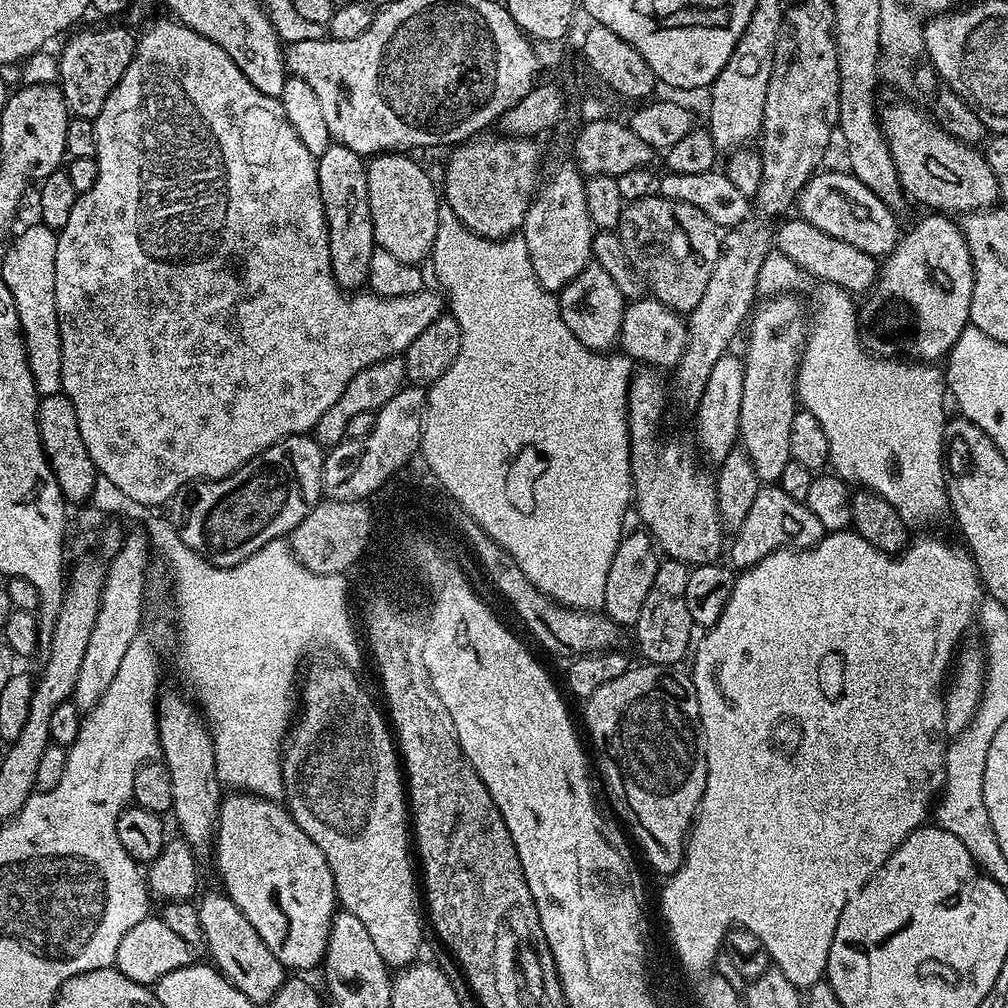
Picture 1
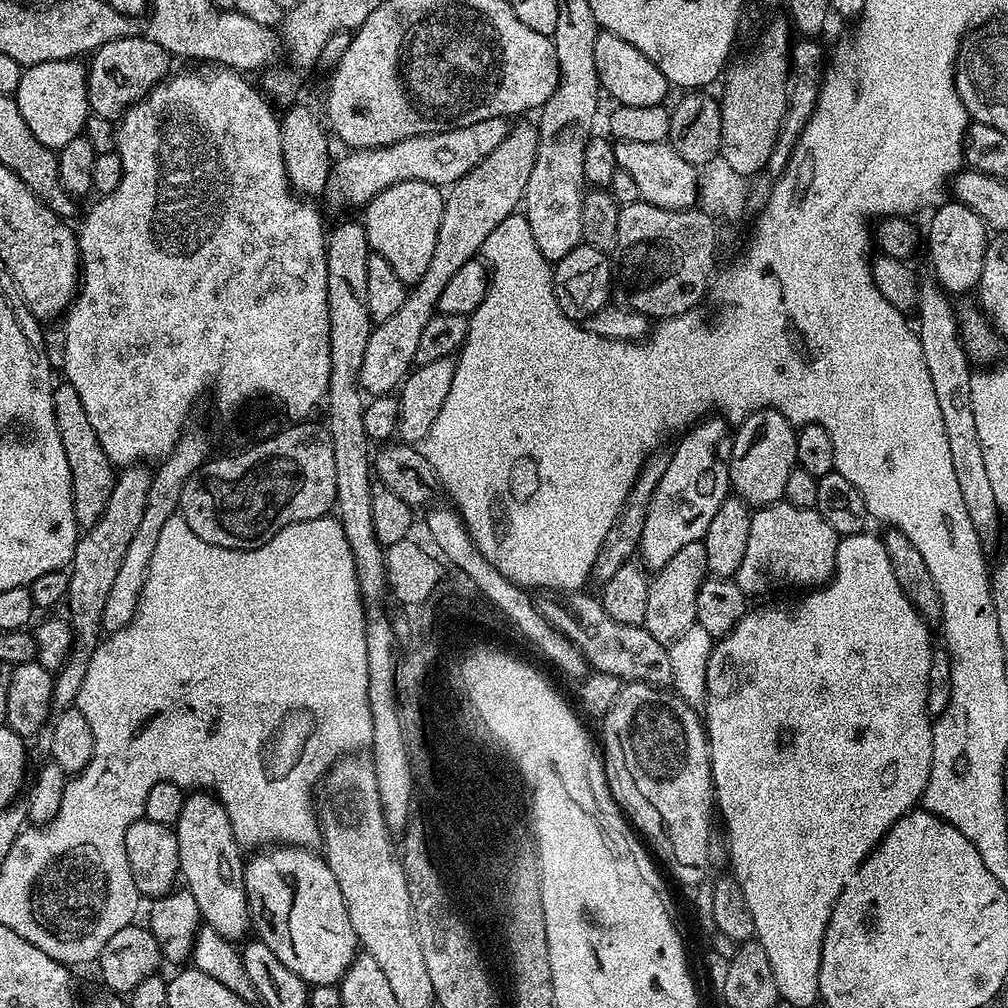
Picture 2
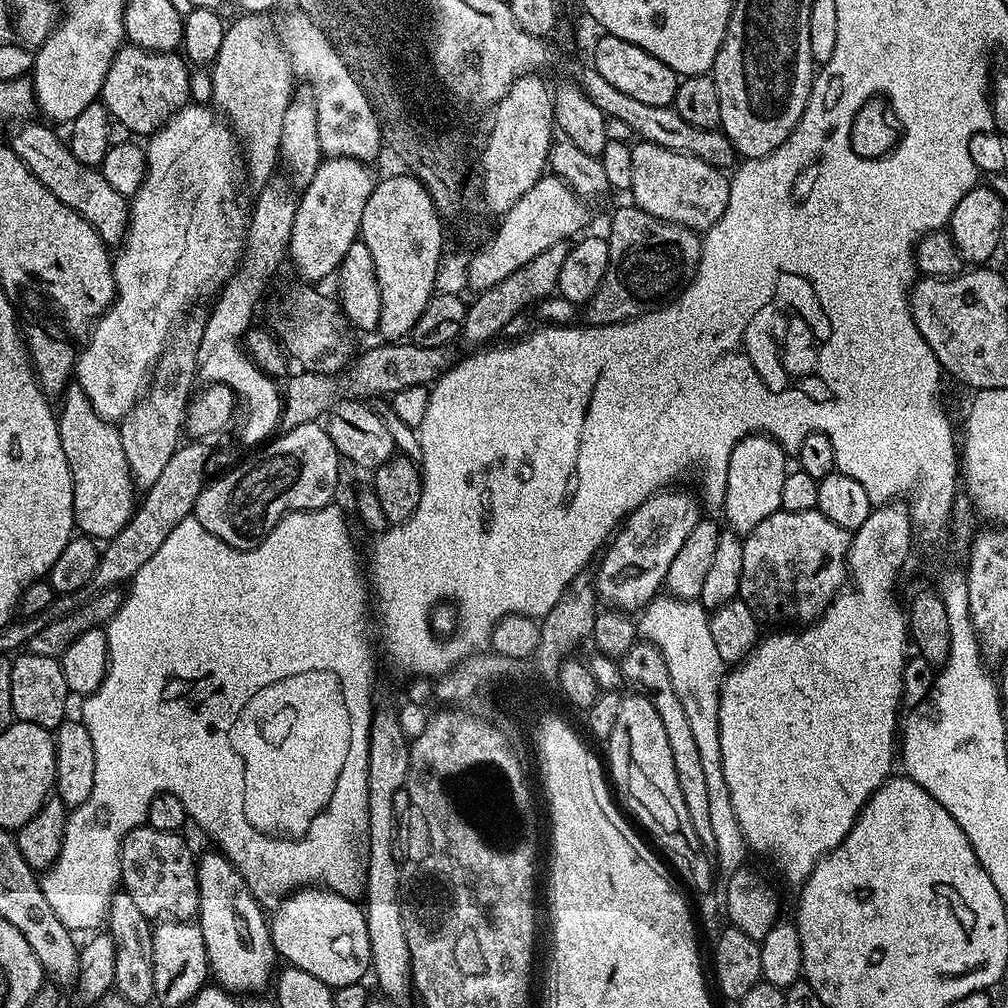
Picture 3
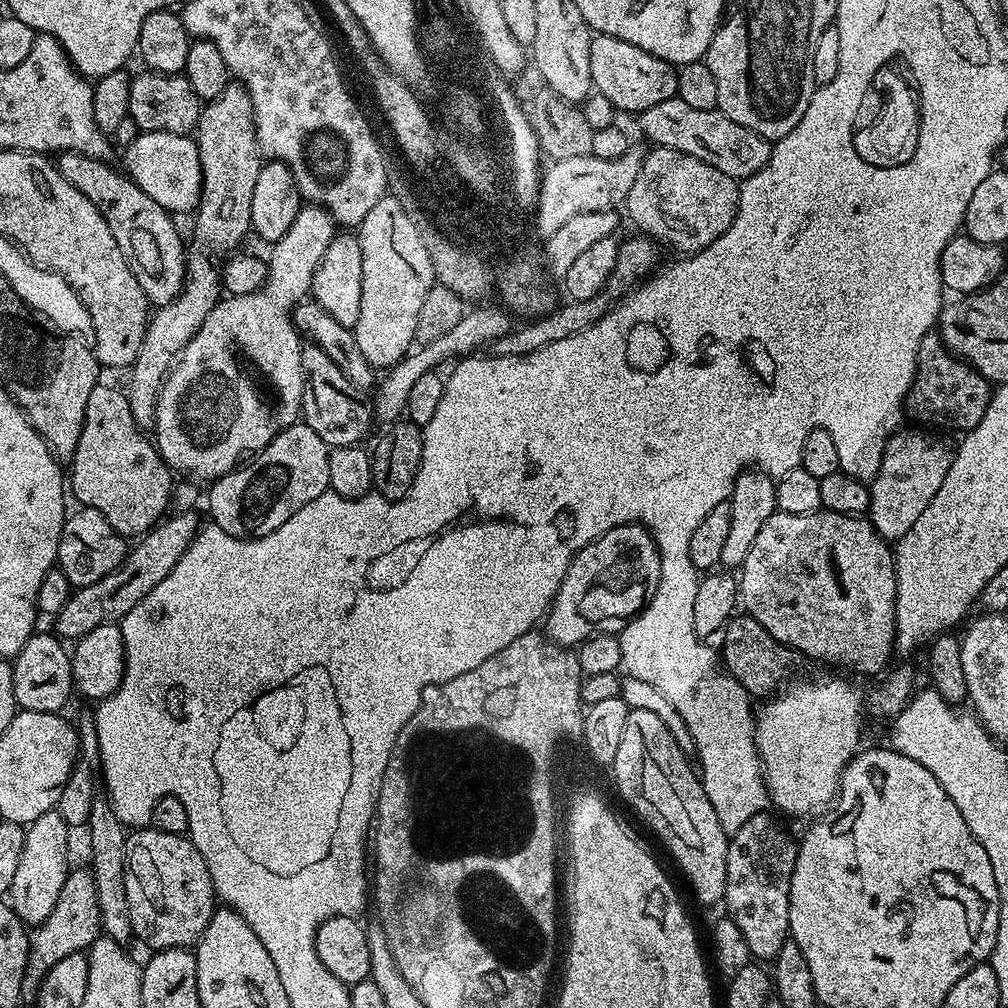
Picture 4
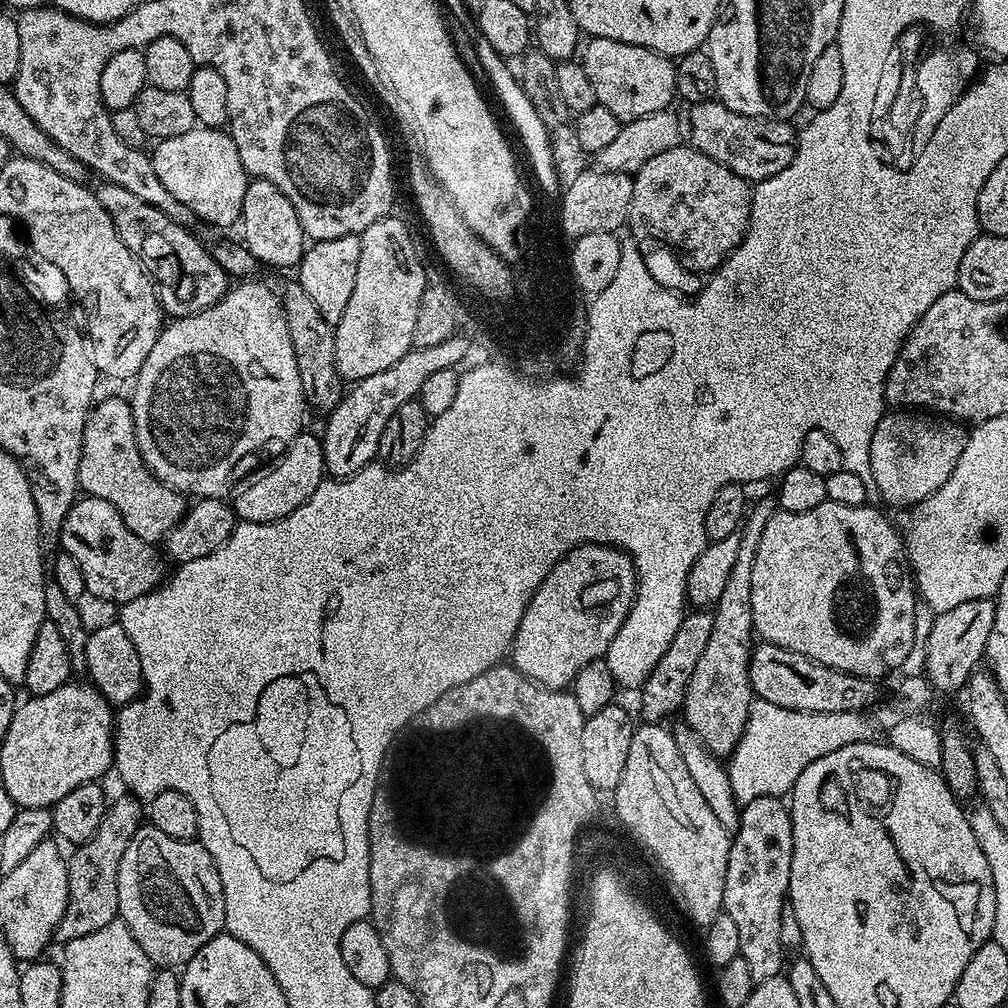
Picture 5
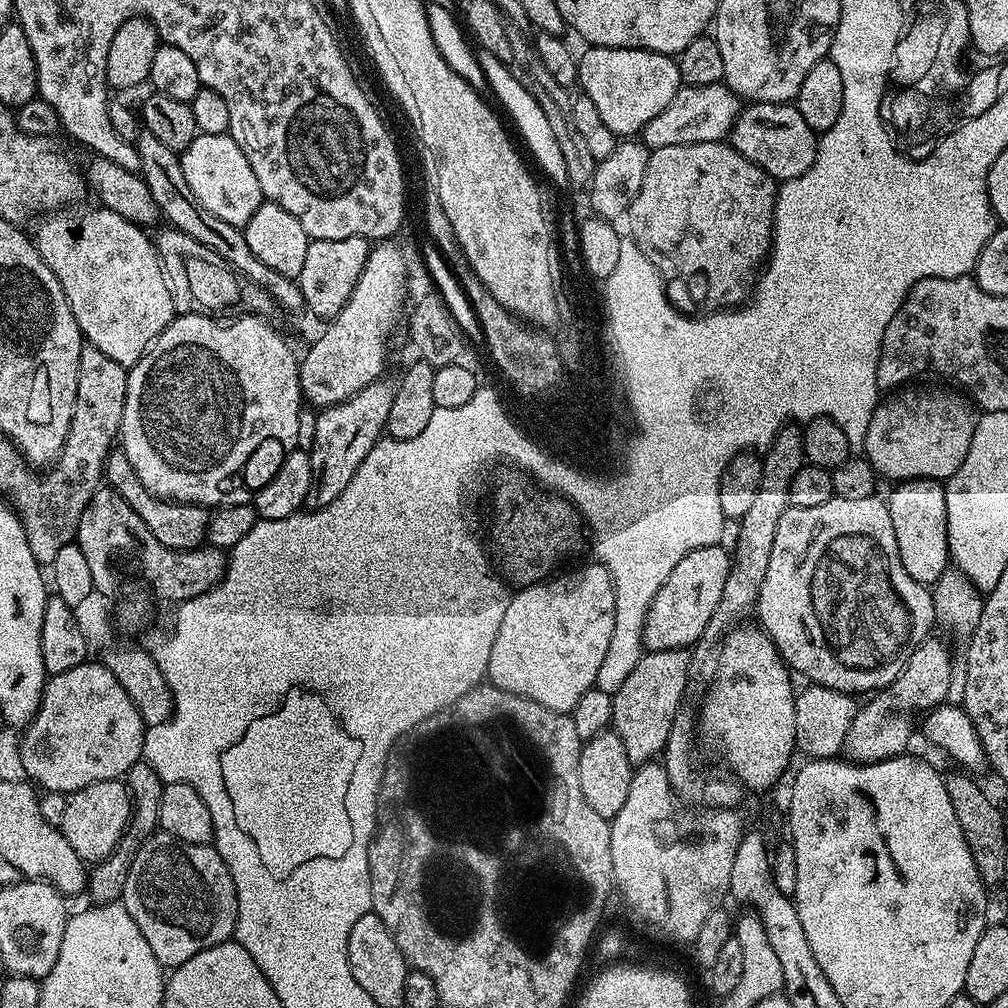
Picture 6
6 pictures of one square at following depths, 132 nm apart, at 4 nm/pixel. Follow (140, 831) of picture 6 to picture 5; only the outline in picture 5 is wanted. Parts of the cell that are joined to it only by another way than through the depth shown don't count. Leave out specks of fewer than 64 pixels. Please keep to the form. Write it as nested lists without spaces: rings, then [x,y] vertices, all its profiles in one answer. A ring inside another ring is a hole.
[[[122,792],[113,803],[112,801],[107,805],[105,809],[104,816],[102,822],[99,824],[98,830],[95,834],[89,839],[86,843],[79,845],[73,852],[75,852],[72,856],[69,855],[68,866],[67,866],[67,906],[66,910],[63,912],[62,920],[59,922],[55,931],[53,932],[53,937],[55,941],[60,944],[65,944],[70,941],[73,941],[74,938],[84,937],[86,934],[94,933],[95,930],[102,929],[103,926],[106,926],[110,923],[110,921],[115,920],[119,917],[119,906],[118,906],[118,869],[121,866],[122,855],[126,852],[126,848],[133,840],[134,834],[139,830],[139,828],[143,825],[144,822],[144,804],[143,801],[140,800],[139,797],[132,795],[129,792]]]

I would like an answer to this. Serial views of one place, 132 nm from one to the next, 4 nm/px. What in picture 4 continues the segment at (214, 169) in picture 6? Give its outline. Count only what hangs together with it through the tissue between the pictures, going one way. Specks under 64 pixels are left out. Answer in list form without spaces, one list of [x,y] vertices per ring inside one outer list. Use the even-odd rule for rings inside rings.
[[[140,132],[134,142],[122,148],[123,171],[154,202],[158,202],[169,213],[191,213],[200,203],[202,166],[195,139],[191,135],[179,136],[165,132]]]

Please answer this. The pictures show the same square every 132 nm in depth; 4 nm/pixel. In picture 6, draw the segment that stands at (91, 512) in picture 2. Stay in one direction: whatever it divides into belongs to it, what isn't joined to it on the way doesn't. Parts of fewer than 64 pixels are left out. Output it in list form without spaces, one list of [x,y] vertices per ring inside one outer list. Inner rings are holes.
[[[123,450],[108,453],[104,461],[104,480],[107,487],[126,498],[130,510],[134,510],[134,514],[138,514],[138,518],[146,522],[146,530],[150,530],[150,534],[154,534],[154,538],[158,538],[162,546],[185,552],[201,547],[207,541],[209,509],[203,504],[177,504],[152,495],[146,486],[142,486],[138,474],[134,474],[134,466],[130,466],[130,458],[126,458]]]

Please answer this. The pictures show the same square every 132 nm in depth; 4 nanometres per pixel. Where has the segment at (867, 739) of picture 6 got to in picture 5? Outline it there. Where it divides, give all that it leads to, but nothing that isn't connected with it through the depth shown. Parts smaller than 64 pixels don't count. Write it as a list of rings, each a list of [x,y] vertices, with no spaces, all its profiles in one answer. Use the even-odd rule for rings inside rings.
[[[989,598],[962,602],[962,606],[954,606],[954,610],[946,610],[933,617],[935,620],[926,638],[924,674],[935,691],[956,692],[967,685],[974,669],[979,665],[976,663],[984,660],[986,642],[994,626],[995,609],[995,599]]]

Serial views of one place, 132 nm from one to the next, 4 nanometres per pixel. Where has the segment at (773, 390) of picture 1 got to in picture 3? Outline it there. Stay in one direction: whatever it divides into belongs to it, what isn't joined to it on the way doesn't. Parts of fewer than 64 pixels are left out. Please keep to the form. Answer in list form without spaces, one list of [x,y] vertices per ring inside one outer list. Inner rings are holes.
[[[757,434],[742,438],[734,446],[730,454],[730,466],[726,470],[726,498],[722,505],[722,513],[728,519],[727,527],[737,534],[747,534],[758,526],[758,522],[766,522],[775,512],[781,511],[782,502],[782,482],[786,482],[790,465],[789,457],[784,451],[784,447],[777,440],[770,436]]]

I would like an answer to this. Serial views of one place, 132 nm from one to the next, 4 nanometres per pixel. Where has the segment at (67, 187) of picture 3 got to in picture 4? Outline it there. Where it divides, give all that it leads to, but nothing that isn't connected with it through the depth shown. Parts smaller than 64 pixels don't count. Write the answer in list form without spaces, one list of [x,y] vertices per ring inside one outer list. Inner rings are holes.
[[[62,152],[58,156],[62,178],[66,178],[74,190],[86,194],[86,198],[94,202],[98,214],[106,218],[106,226],[110,226],[114,242],[118,242],[122,254],[130,258],[132,272],[138,278],[144,295],[153,305],[168,304],[180,293],[186,267],[186,247],[172,221],[175,219],[168,209],[154,202],[154,198],[147,196],[123,171],[115,172],[110,165],[77,152]]]

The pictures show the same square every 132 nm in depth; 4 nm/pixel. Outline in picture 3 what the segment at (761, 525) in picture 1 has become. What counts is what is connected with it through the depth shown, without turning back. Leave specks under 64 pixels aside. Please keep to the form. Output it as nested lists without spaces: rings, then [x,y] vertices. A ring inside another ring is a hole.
[[[775,512],[766,518],[766,522],[758,522],[756,529],[743,537],[742,543],[744,549],[739,599],[744,600],[757,617],[769,616],[772,620],[781,620],[784,626],[799,625],[796,624],[799,620],[815,622],[845,587],[850,532],[842,526],[834,526],[834,522],[830,522],[830,518],[820,512]]]

